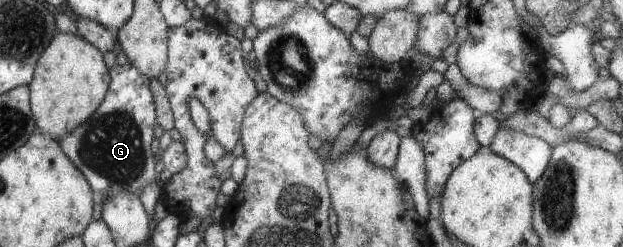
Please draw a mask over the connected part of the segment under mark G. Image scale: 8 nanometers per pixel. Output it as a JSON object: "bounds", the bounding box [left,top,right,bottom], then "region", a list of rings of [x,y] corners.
{"bounds":[56,63,158,220],"region":[[[129,63],[122,67],[114,64],[109,76],[108,89],[100,105],[84,123],[77,125],[56,142],[91,187],[94,200],[92,220],[101,219],[103,201],[111,195],[125,189],[138,196],[144,186],[158,177],[154,171],[157,157],[150,149],[156,124],[156,109],[149,87],[150,78]]]}

